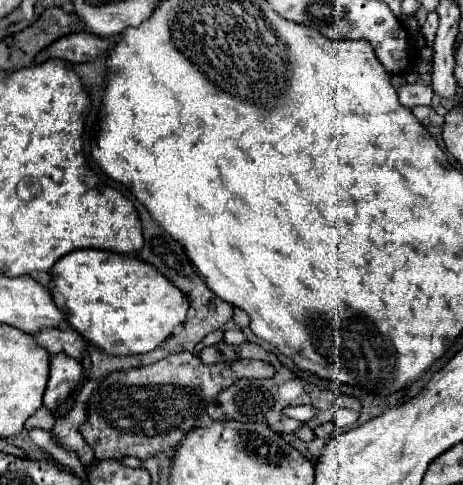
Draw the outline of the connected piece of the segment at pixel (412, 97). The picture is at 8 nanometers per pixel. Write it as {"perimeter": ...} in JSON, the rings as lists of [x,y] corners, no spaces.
{"perimeter":[[[418,79],[414,85],[402,85],[400,91],[398,91],[398,95],[400,95],[400,101],[408,109],[412,109],[416,105],[431,105],[432,87]]]}

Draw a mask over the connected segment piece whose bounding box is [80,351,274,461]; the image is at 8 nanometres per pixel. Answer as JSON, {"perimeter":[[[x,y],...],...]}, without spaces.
{"perimeter":[[[184,351],[164,357],[162,361],[128,369],[128,371],[116,371],[110,373],[100,381],[100,385],[94,389],[88,405],[86,405],[86,423],[80,425],[80,435],[84,441],[92,447],[96,459],[124,459],[124,457],[138,457],[140,461],[146,461],[148,457],[154,457],[162,451],[168,451],[180,443],[180,439],[196,427],[198,419],[206,413],[208,401],[218,395],[218,391],[226,389],[230,383],[234,383],[240,377],[248,379],[266,379],[274,375],[274,367],[266,361],[236,361],[230,365],[204,365],[200,357]]]}

